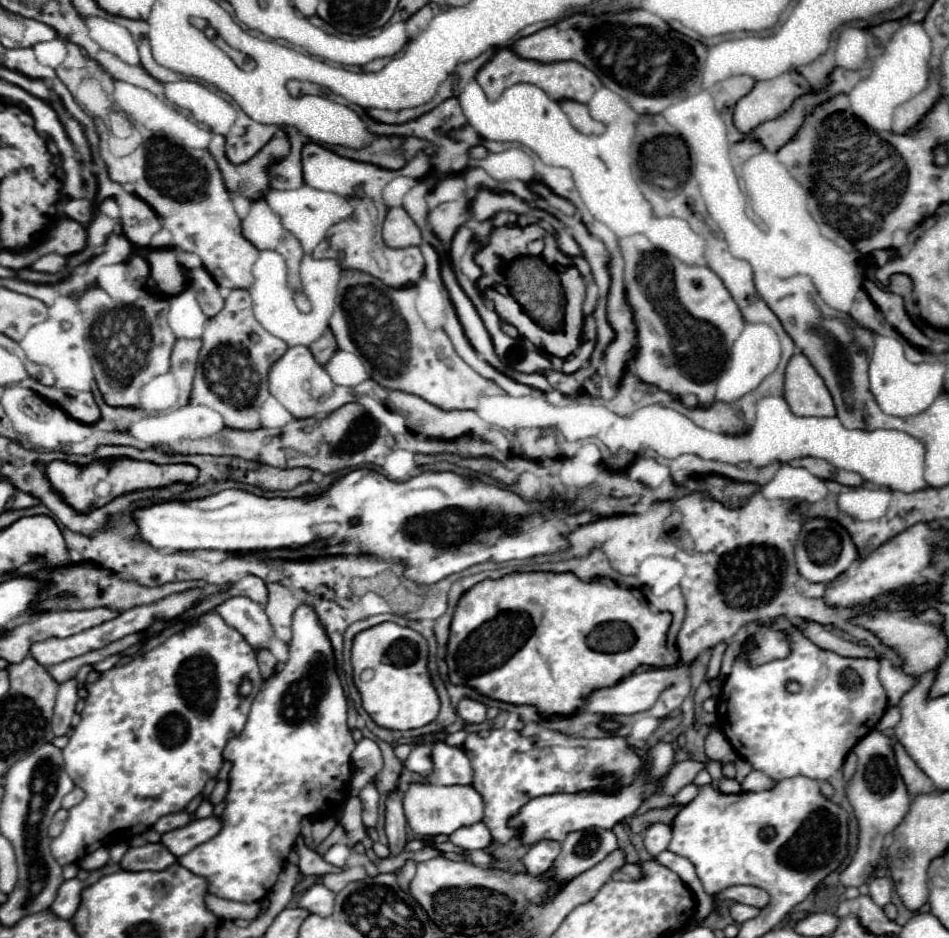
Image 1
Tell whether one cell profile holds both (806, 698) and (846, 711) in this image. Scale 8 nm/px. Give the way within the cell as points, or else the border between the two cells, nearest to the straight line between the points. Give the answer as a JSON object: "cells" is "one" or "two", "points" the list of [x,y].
{"cells":"one","points":[[839,700]]}

